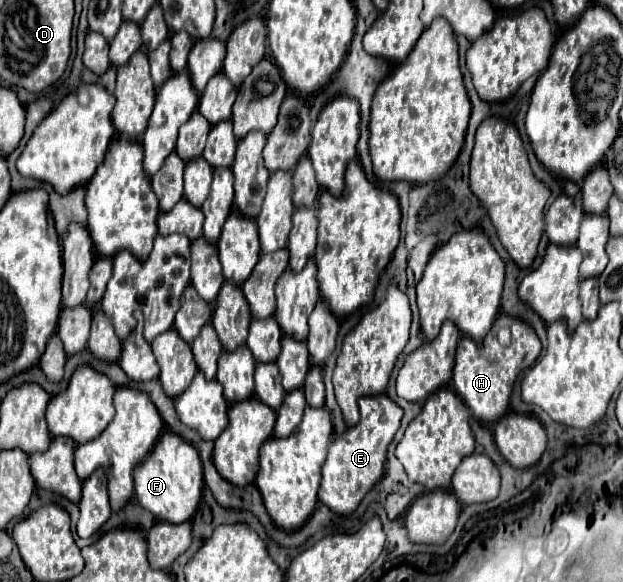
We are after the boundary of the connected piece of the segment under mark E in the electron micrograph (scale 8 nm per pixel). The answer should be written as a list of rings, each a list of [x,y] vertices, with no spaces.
[[[386,393],[366,395],[360,399],[358,407],[360,421],[330,443],[328,457],[322,465],[318,499],[338,515],[352,513],[360,505],[362,497],[374,487],[374,483],[382,479],[386,449],[392,443],[402,421],[402,409],[398,409],[398,405],[390,401]]]

